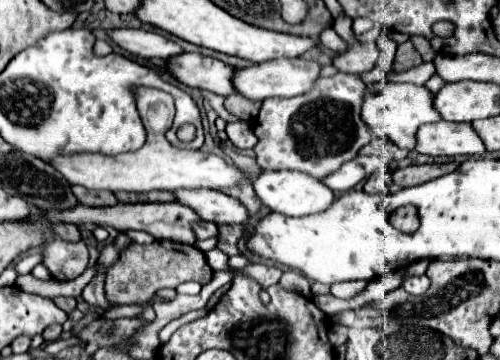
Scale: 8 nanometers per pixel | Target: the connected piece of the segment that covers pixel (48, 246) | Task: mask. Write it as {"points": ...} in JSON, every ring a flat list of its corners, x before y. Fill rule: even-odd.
{"points":[[52,238,42,244,42,264,50,270,54,280,74,280,88,266,88,246,84,240,66,242]]}

